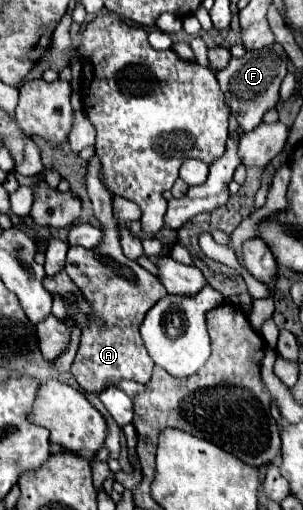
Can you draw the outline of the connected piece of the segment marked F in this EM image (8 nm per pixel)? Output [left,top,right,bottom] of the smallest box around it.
[217,46,287,132]

